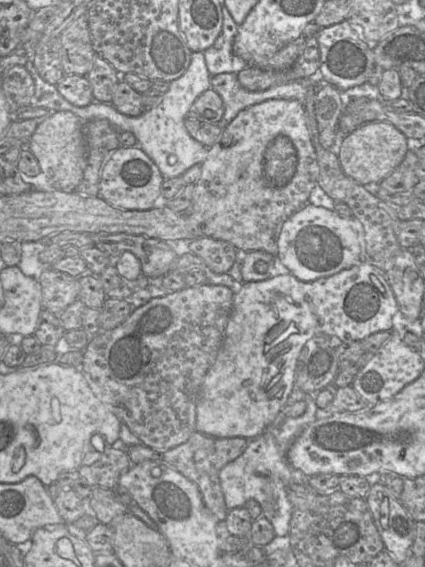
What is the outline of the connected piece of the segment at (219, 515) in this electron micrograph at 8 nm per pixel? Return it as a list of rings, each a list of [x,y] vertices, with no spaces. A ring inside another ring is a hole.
[[[194,431],[188,440],[167,451],[157,451],[144,444],[128,447],[131,464],[145,460],[165,463],[174,468],[190,481],[194,482],[202,495],[204,505],[218,522],[224,522],[228,514],[224,495],[219,481],[219,471],[229,462],[238,458],[246,449],[249,440],[241,437],[216,438]]]

